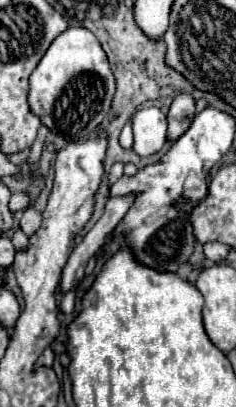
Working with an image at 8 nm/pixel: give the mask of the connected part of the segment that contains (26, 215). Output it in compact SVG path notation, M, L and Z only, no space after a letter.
M30 205L23 212L23 216L20 220L20 228L28 237L30 237L39 229L41 221L41 214L36 211L34 206Z

